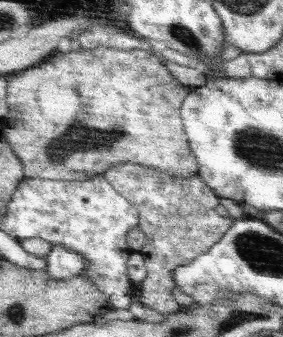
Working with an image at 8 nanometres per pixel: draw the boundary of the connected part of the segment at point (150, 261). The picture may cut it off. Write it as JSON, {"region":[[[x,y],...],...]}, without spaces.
{"region":[[[119,163],[105,171],[105,179],[120,194],[139,209],[139,230],[145,232],[148,241],[138,252],[142,255],[147,276],[143,279],[140,300],[159,313],[172,314],[180,309],[172,296],[174,272],[177,267],[188,265],[201,254],[221,241],[234,220],[216,211],[219,198],[201,179],[199,174],[177,177],[139,163]]]}

